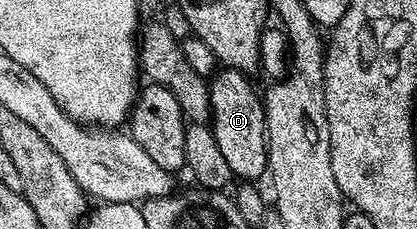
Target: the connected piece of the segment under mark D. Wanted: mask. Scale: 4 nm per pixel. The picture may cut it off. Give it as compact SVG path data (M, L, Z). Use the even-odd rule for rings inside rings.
M221 67L211 77L208 85L212 107L210 127L233 177L244 182L256 182L268 170L268 131L261 93L258 88L256 92L255 86L248 80L251 79L245 73L226 67Z

